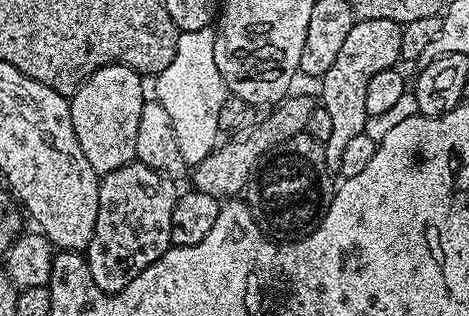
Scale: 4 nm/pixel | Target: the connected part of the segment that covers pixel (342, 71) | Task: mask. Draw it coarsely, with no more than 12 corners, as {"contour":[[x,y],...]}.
{"contour":[[356,20],[319,79],[331,117],[324,163],[342,151],[368,123],[374,72],[401,61],[402,26]]}

